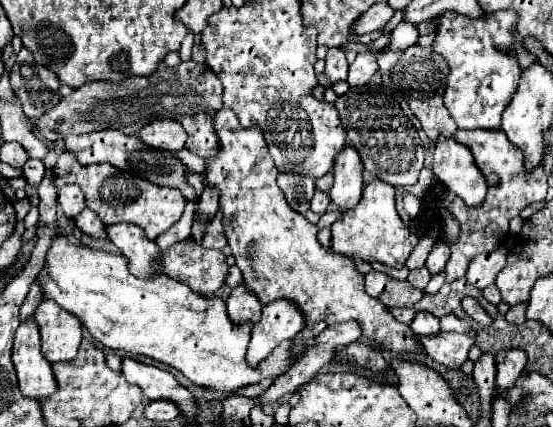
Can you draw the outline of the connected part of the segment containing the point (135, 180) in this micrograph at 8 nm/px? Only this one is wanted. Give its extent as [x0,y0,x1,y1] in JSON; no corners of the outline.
[56,151,186,239]

